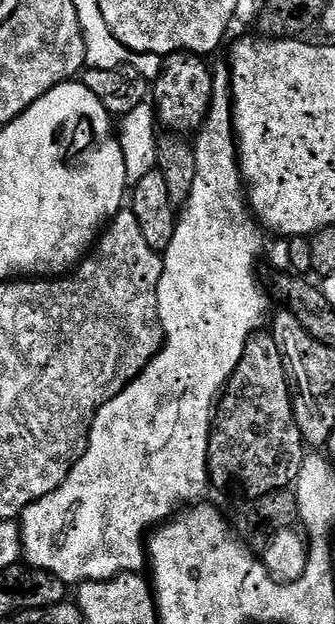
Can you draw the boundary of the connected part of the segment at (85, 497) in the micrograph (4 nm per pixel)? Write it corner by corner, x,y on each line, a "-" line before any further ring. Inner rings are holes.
225,62
216,65
214,63
212,72
214,83
212,85
210,112
207,113
202,127
192,139
194,156
196,157
196,181
192,181
192,193
188,193
185,203
181,204
180,210
177,212
174,236
172,241
164,247
164,254
162,255
162,276
158,286
158,316
162,322
164,336
162,350
154,356
154,359
141,375
137,375
117,397
108,401
98,410
94,422
90,424
90,443
86,447
87,455
73,466
65,481
52,493
42,497
40,501
26,506
18,519
23,560
31,567
44,569
46,572
60,577
62,583
67,585
77,585
84,582
103,583
106,579
126,576
130,572
145,572
148,567
147,532
167,522
183,505
197,504
205,496
202,494
205,493
206,487
208,488
210,483
210,472
206,469
207,462
205,459
207,422
215,414
216,404
219,402
226,383
237,368
237,363
244,353
245,343
260,327
258,322
262,319
262,291
258,288
258,275
254,272
254,266
257,265
258,254
262,251
263,232
260,230
258,220
254,218
251,212
242,182
242,168
238,165
238,145
234,134
234,108
230,93
230,68

